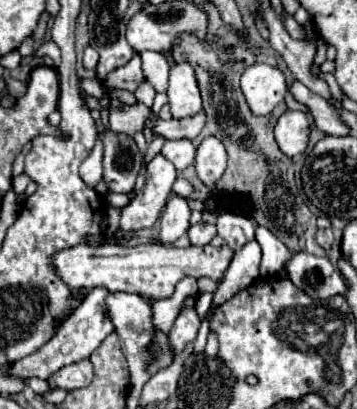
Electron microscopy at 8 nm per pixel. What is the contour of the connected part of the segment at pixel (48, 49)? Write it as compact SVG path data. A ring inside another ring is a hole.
M53 41L44 42L36 52L36 56L39 56L39 57L42 57L45 55L53 59L55 67L58 67L60 65L61 51Z

